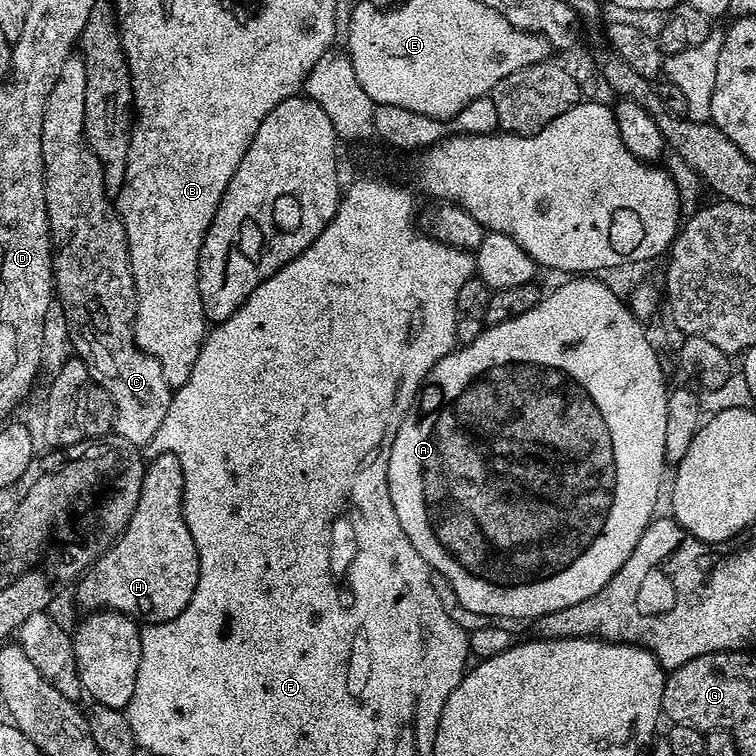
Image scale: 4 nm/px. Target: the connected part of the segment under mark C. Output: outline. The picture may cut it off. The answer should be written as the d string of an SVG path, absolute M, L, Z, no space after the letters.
M70 54L62 62L58 78L54 82L54 86L50 90L50 94L44 100L44 121L42 122L42 130L40 137L42 138L42 154L44 155L44 170L46 173L47 183L54 191L60 195L60 204L64 207L64 212L68 215L70 223L70 234L80 234L80 238L86 242L86 258L88 264L94 264L94 272L96 278L100 276L100 288L104 284L104 292L108 292L108 296L112 296L112 300L104 300L106 308L108 308L108 318L104 322L108 322L106 330L70 330L70 340L76 347L75 355L84 361L84 365L88 367L88 375L95 383L99 384L101 388L107 392L108 397L112 399L112 407L114 409L114 432L115 435L120 435L119 439L125 445L129 444L144 444L144 446L151 445L154 434L158 434L158 426L162 426L162 418L166 418L168 407L172 401L173 389L169 388L166 378L162 374L162 366L158 366L158 362L152 356L146 356L139 348L136 347L136 335L132 329L133 324L136 323L136 283L132 277L132 267L130 266L130 258L128 257L128 243L126 242L126 234L124 233L124 224L120 221L120 214L116 211L113 201L110 199L109 193L104 190L104 175L102 174L102 166L98 162L98 158L88 149L88 142L84 138L84 115L86 114L86 66L84 65L84 57L79 54Z

